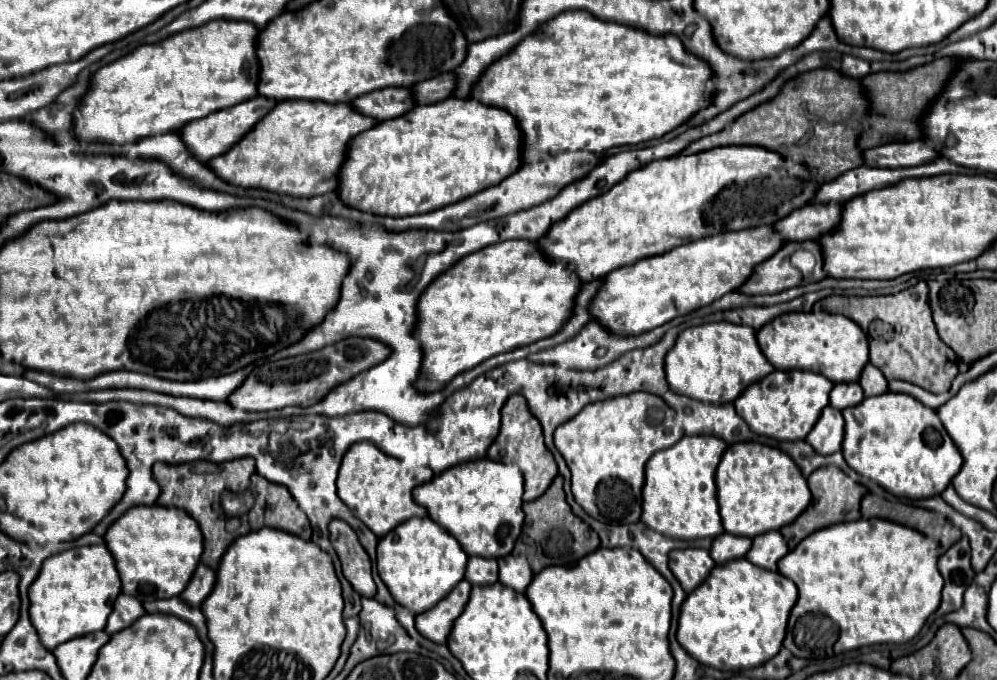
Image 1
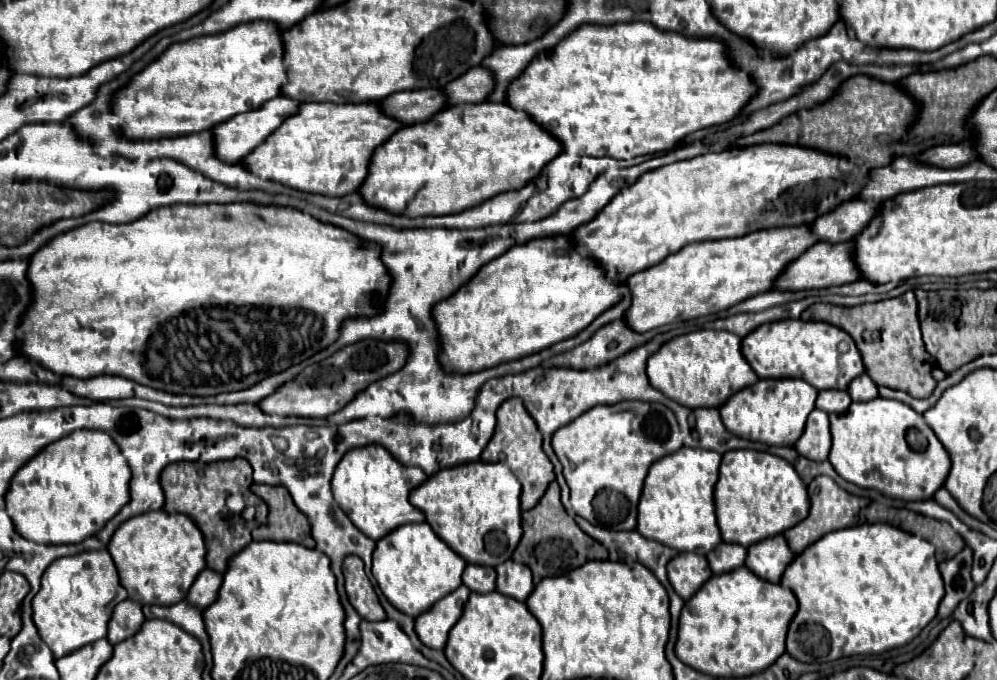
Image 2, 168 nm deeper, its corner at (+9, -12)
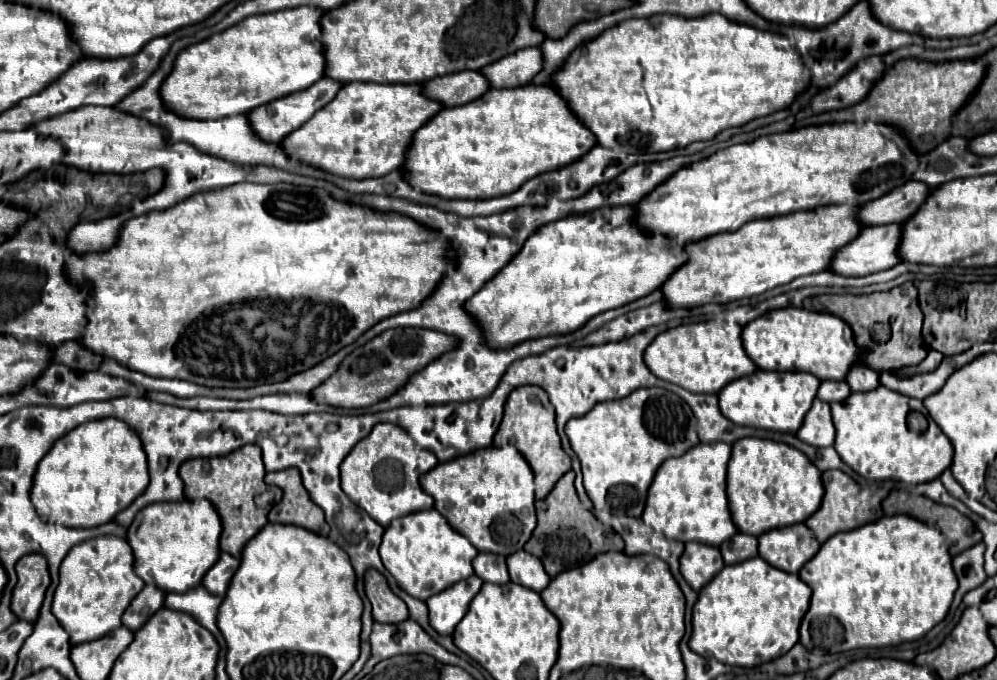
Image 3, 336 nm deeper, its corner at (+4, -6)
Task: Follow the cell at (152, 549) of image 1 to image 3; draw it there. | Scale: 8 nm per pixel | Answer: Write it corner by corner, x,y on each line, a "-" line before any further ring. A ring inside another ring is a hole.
207,499
151,503
135,515
127,529
127,541
135,557
133,571
145,585
155,585
165,593
185,593
195,589
219,559
219,535
221,519

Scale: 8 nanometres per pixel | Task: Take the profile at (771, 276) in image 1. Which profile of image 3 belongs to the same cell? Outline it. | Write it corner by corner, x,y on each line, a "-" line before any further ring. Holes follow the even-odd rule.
881,225
881,227
865,227
861,229
861,233
849,241
847,245
843,245
831,259
829,271
841,277
865,277
871,273
879,273
885,269
891,269
893,265
897,265
901,259
897,257
897,239
901,239
899,233
899,225

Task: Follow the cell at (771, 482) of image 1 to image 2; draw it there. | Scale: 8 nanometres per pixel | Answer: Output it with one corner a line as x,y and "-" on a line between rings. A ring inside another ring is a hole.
734,449
722,457
714,501
722,539
744,547
750,547
764,537
782,535
806,519
810,511
806,485
796,469
782,457
752,449

